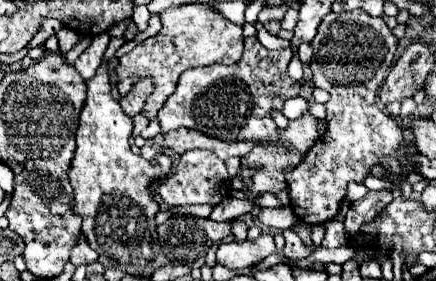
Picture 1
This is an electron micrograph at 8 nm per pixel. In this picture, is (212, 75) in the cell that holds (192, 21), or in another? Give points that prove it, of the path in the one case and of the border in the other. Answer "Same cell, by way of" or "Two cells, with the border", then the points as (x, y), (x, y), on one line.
Two cells, with the border (157, 118), (166, 100), (176, 91), (178, 80), (185, 71), (214, 64), (230, 65), (239, 62), (243, 56), (244, 40)

